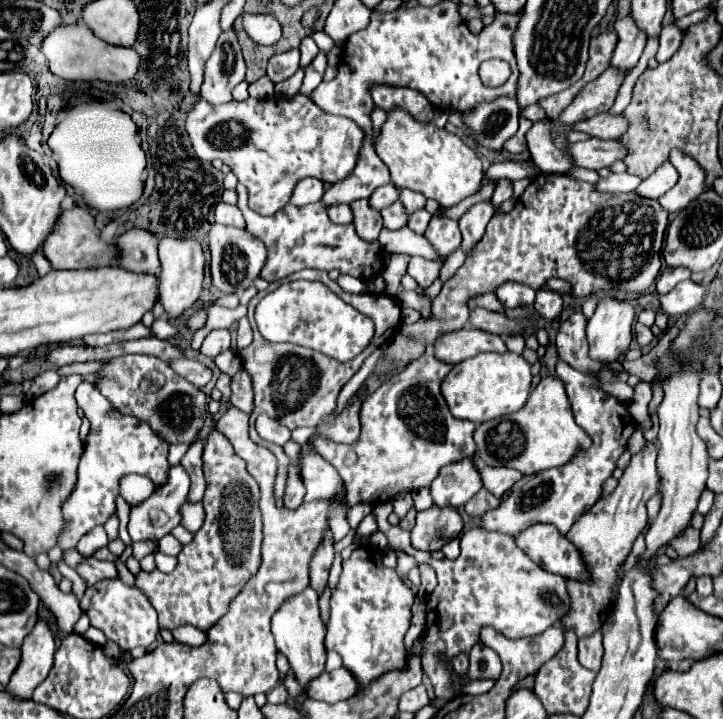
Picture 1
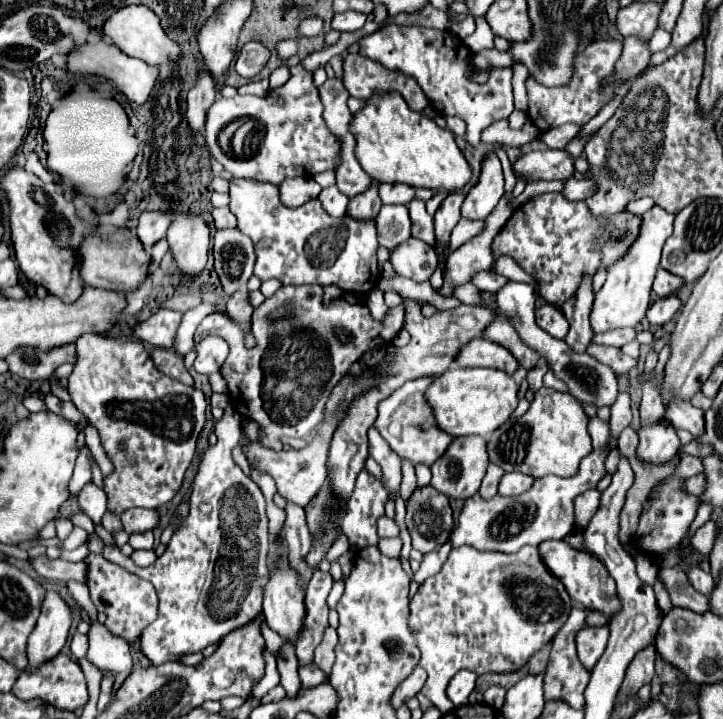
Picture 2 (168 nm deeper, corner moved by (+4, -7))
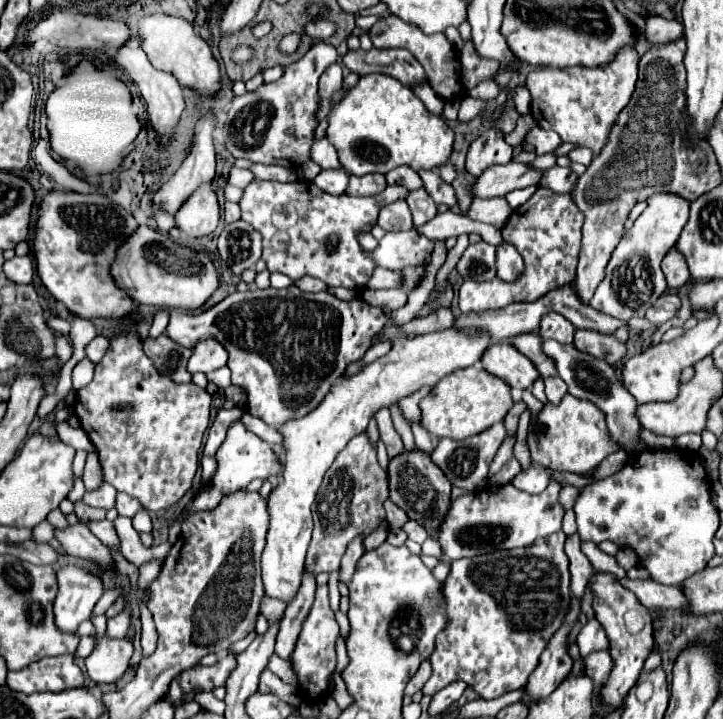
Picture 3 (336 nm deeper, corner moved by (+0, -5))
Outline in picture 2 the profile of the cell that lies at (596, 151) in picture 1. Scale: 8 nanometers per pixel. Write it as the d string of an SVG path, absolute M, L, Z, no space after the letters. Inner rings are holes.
M530 151L514 161L514 175L522 177L526 181L538 181L538 179L568 179L574 173L574 159L566 151Z

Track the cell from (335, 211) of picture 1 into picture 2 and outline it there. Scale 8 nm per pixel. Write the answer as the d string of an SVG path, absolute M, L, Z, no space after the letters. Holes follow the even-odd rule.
M336 185L322 189L322 193L318 195L318 201L322 203L322 207L324 207L326 211L330 211L332 217L342 217L342 215L346 215L348 197L342 195Z

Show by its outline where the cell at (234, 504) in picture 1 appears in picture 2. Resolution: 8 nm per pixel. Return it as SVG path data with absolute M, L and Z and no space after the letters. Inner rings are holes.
M233 405L229 406L216 423L218 443L210 447L200 461L200 469L190 493L190 515L174 533L166 551L150 567L138 567L130 557L122 555L118 545L104 545L102 549L102 555L108 561L114 561L126 571L150 581L158 593L158 619L140 635L140 651L150 659L152 665L178 661L182 655L198 653L208 645L220 643L224 635L244 627L246 623L252 623L262 615L262 589L268 581L266 555L270 547L266 499L260 487L246 477L232 459L232 449L240 443L240 425L240 413L233 410Z

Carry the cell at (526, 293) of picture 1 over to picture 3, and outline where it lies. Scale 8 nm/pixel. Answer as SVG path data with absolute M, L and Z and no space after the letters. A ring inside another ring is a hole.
M484 241L468 245L456 265L462 279L490 281L496 277L496 249Z

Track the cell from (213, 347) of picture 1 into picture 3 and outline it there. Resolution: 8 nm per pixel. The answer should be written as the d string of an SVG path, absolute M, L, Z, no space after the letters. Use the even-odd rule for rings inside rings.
M204 339L192 349L188 371L190 373L196 373L196 371L210 373L210 371L224 367L226 361L228 361L228 351L224 349L224 345L218 343L216 339Z

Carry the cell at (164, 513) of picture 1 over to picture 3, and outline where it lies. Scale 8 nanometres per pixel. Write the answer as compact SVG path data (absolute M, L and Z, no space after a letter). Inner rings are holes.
M118 493L118 497L116 497L116 509L118 509L118 515L132 519L142 507L138 505L138 501L134 501L134 497L126 497L124 493Z

